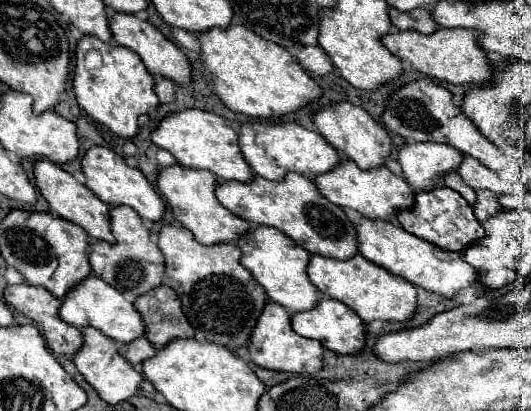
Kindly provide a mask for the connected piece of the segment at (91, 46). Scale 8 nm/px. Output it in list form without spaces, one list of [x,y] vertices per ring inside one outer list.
[[[83,35],[77,43],[73,65],[73,91],[79,107],[119,137],[133,137],[139,127],[137,117],[159,103],[153,91],[153,77],[145,69],[137,53],[115,43],[103,43],[93,35]]]

